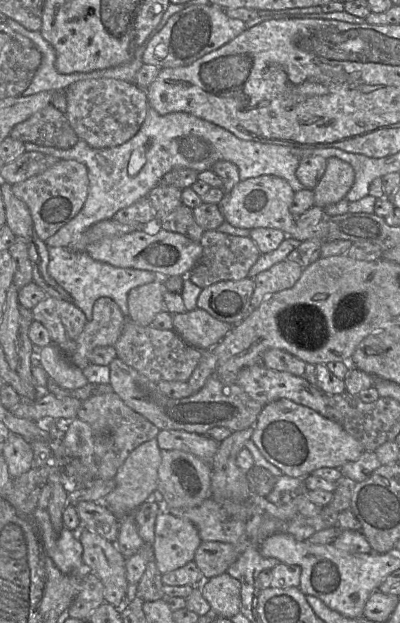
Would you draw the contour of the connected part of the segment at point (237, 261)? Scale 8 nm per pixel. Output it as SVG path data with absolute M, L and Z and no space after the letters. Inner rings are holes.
M217 230L205 231L199 243L203 249L202 256L186 277L202 289L220 281L246 278L261 254L250 237L230 235Z

